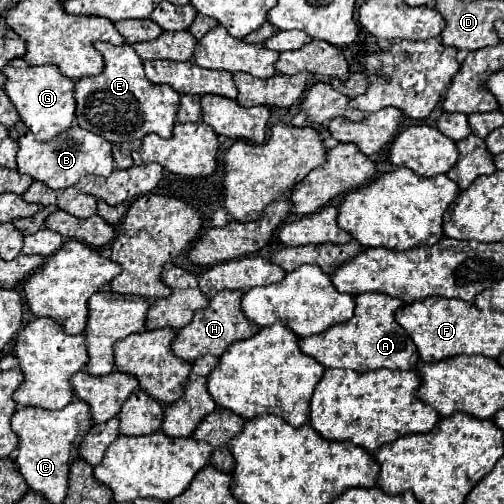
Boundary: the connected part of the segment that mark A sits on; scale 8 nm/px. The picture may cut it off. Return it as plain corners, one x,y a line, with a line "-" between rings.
360,294
356,296
356,310
352,320
336,324
322,334
302,338
300,350
322,362
326,368
352,368
356,372
378,368
412,370
420,360
416,344
394,320
396,310
402,306
404,302
398,298
388,298
388,294

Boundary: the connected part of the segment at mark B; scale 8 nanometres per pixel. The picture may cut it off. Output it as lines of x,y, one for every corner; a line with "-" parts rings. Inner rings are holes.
72,126
72,130
66,130
48,142
38,142
34,140
32,132
26,132
20,136
18,144
20,144
18,172
28,174
34,180
40,180
54,190
74,186
86,174
110,176
110,172
114,170
112,144
80,126

